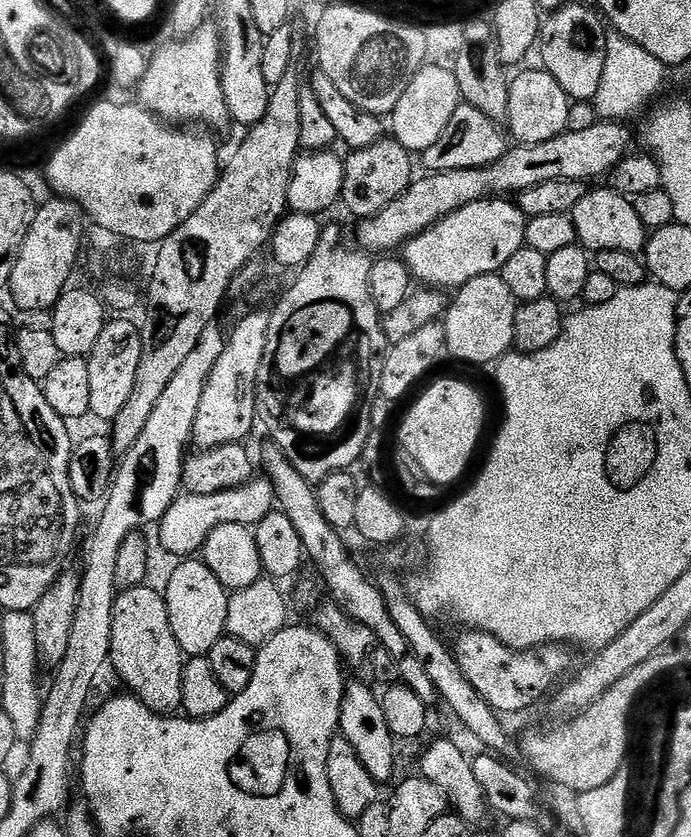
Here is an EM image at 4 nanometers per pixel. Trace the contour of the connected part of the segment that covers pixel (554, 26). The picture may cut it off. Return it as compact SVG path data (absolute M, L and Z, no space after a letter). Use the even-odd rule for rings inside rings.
M572 2L555 9L549 16L552 17L543 21L542 43L538 48L544 59L543 71L548 72L573 101L595 101L608 53L610 32L605 17L595 7Z

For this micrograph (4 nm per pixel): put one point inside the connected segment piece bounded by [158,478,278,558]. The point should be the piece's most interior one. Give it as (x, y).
(184, 529)

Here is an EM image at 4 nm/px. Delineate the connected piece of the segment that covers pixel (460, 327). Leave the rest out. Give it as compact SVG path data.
M499 274L470 278L470 282L463 284L451 297L448 310L442 317L442 323L446 330L447 355L453 356L456 360L461 360L464 364L495 365L500 357L507 356L509 352L513 351L516 343L517 307L516 296L510 292L510 286L506 286L506 282Z

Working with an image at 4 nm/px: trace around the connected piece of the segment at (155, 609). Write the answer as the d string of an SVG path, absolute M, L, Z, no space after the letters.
M148 587L131 588L117 595L110 668L150 711L171 716L184 707L182 676L186 657L178 646L178 638L174 638L174 630L170 630L170 614L163 595Z

